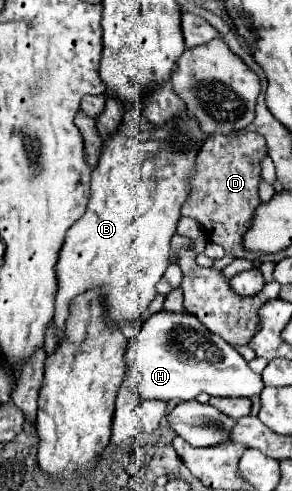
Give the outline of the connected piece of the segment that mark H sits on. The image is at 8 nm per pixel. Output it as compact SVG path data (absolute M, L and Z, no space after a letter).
M159 311L147 317L137 339L129 341L125 359L131 371L131 381L135 383L141 399L189 401L201 391L217 397L253 397L265 387L261 375L249 369L247 361L233 345L215 337L195 319L195 315L187 311L181 315Z

